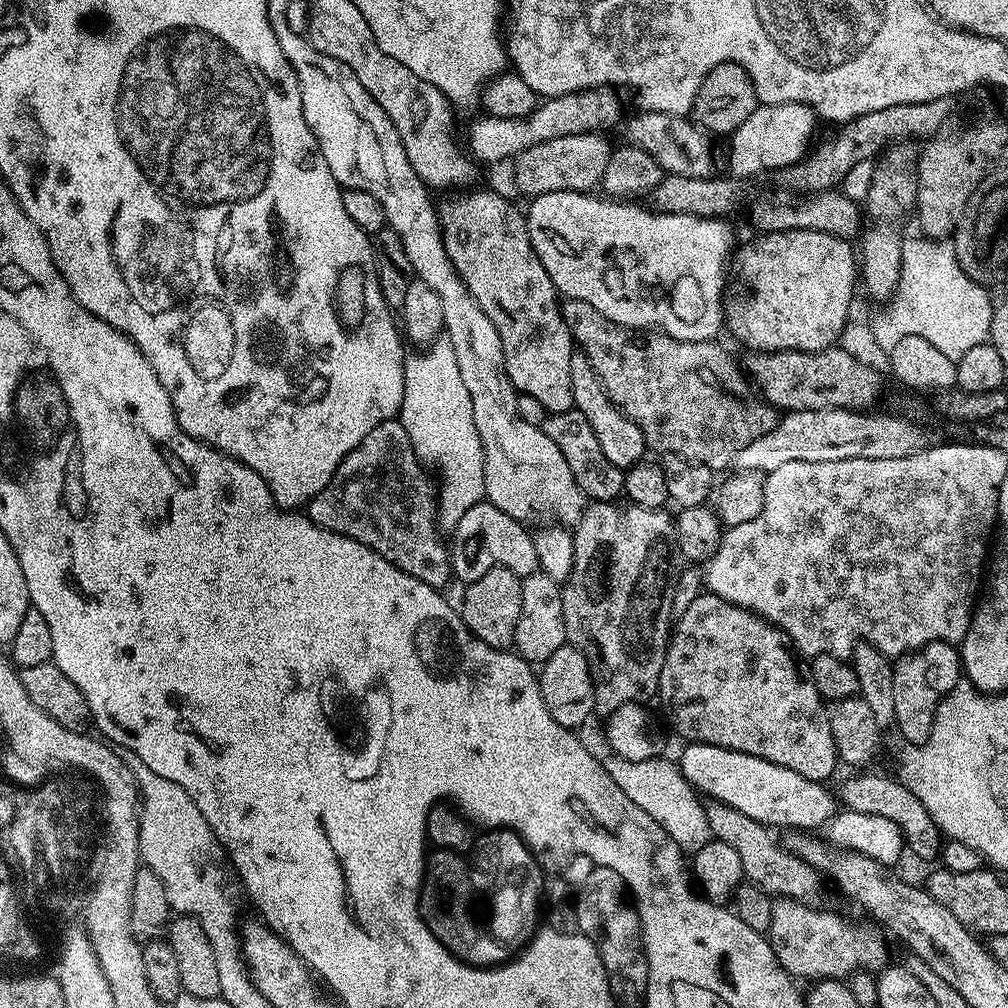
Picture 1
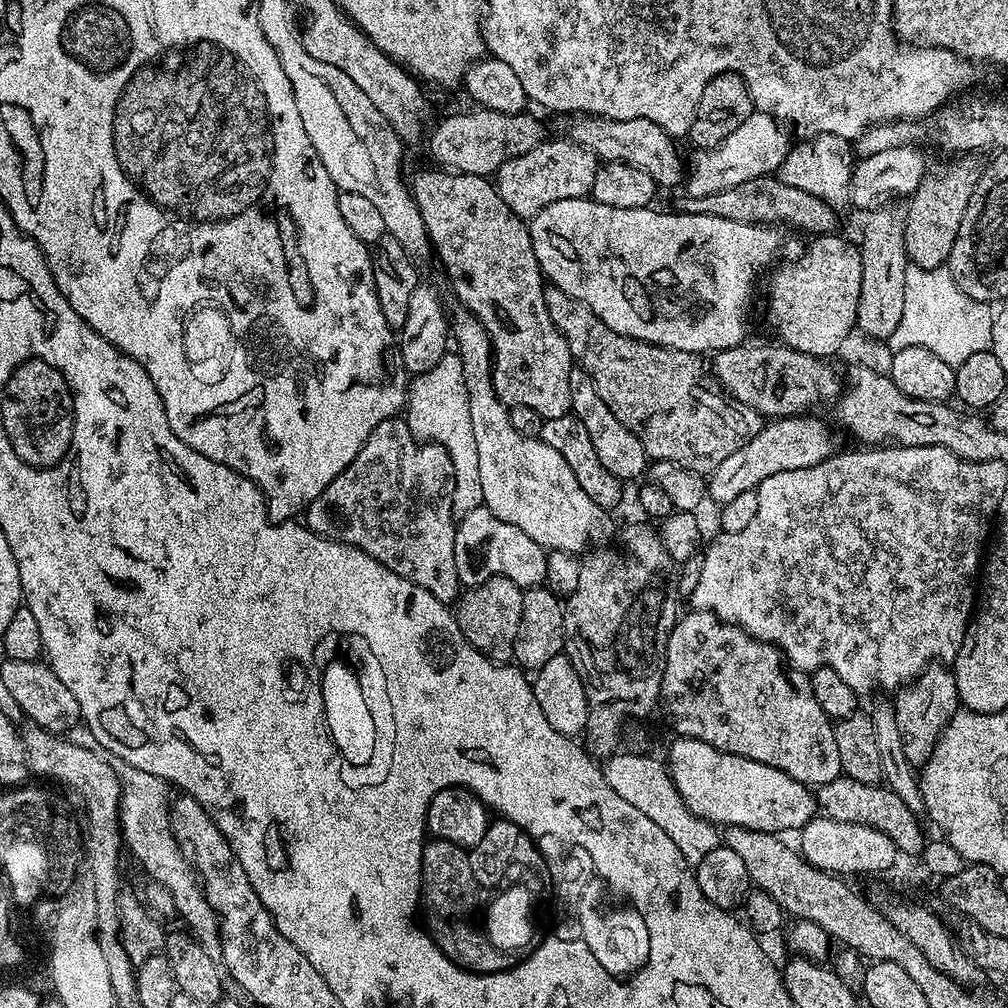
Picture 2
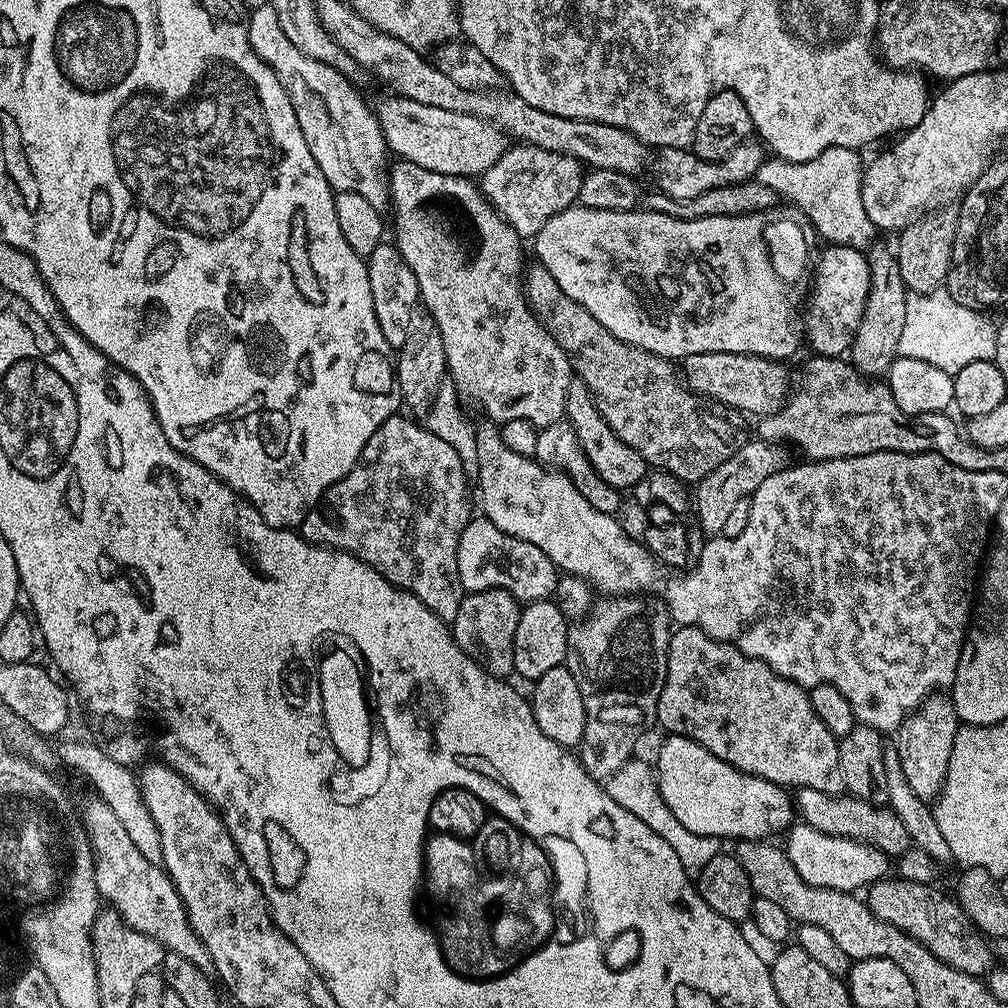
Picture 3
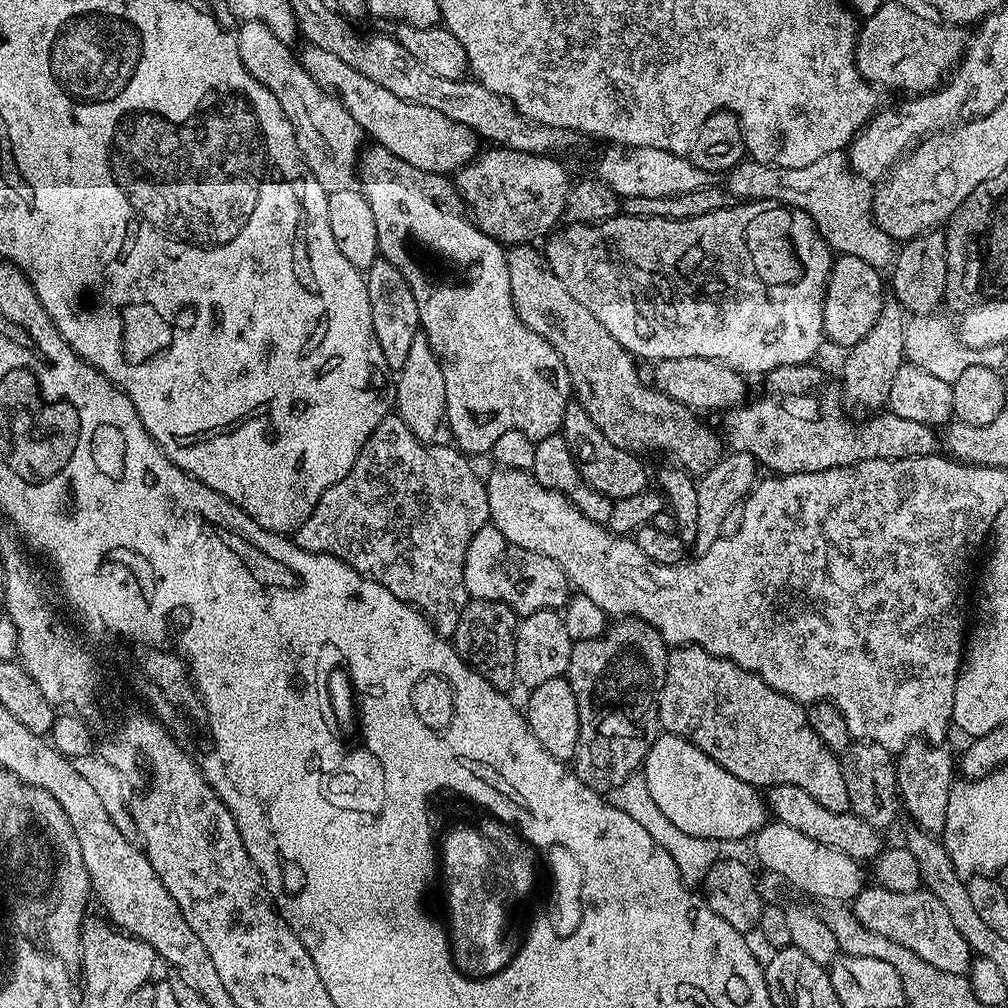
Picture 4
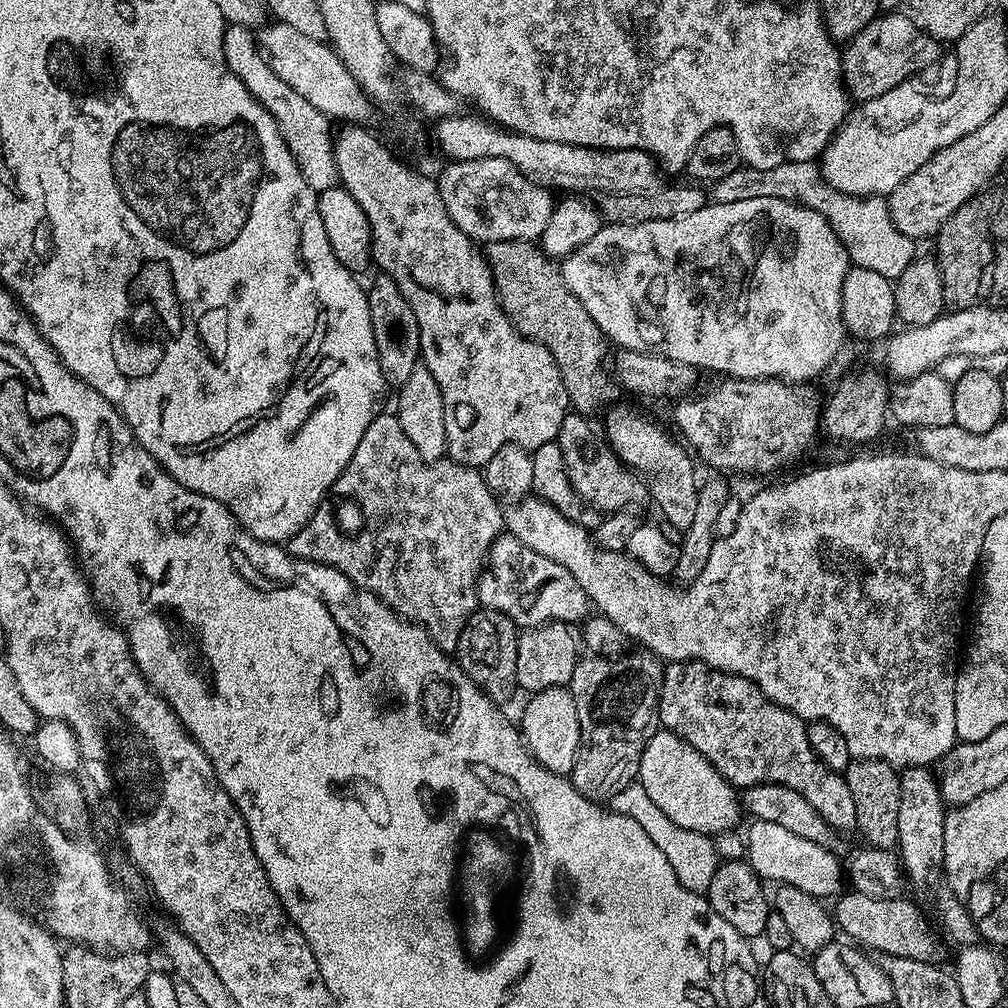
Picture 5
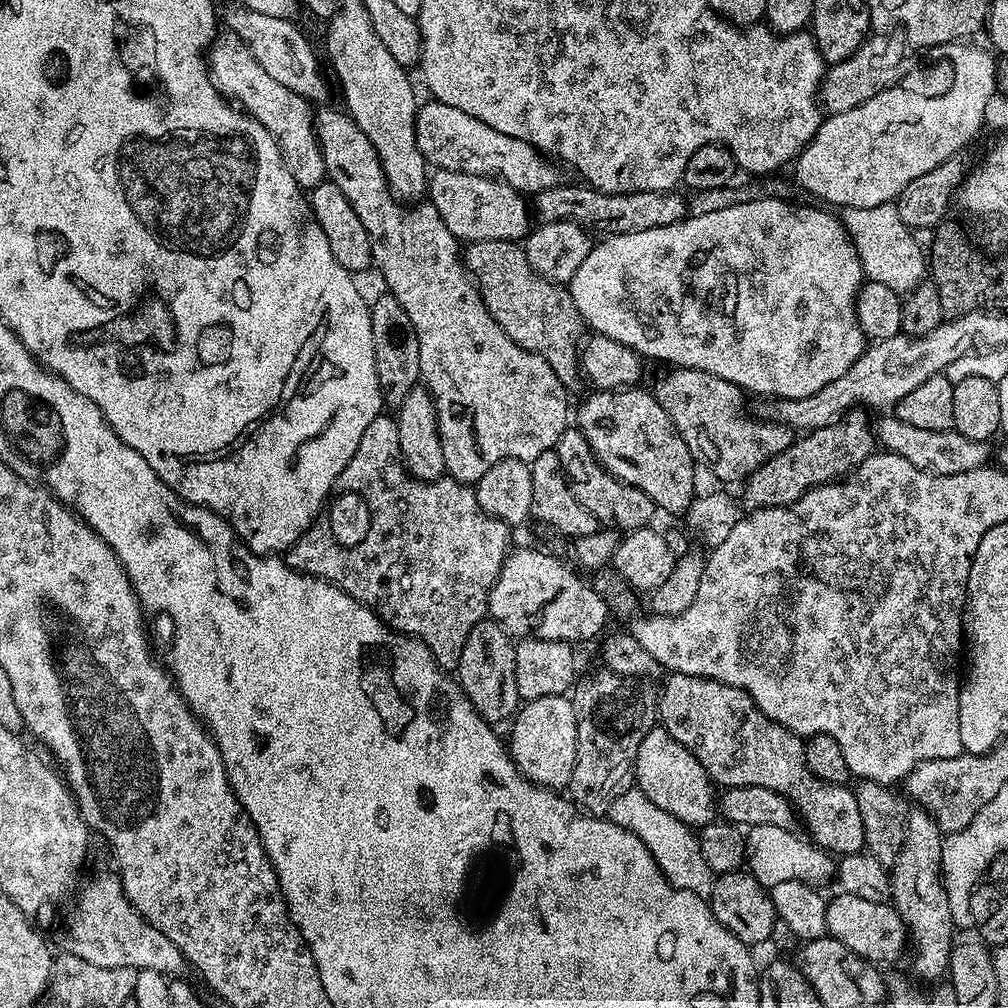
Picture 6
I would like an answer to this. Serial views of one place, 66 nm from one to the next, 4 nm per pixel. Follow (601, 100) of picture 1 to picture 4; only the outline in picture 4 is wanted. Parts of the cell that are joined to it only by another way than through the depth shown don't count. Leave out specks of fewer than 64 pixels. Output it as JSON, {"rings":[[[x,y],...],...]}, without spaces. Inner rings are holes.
{"rings":[[[311,46],[305,47],[305,49],[304,53],[299,53],[298,59],[310,74],[310,78],[314,78],[316,85],[335,96],[343,104],[347,112],[354,118],[354,122],[358,122],[365,137],[371,138],[386,150],[390,150],[390,154],[402,158],[402,162],[410,162],[410,166],[418,166],[418,170],[455,174],[476,159],[478,137],[466,125],[460,125],[427,106],[415,105],[414,102],[403,101],[397,95],[390,94],[390,90],[386,90],[386,86],[378,86],[378,82],[366,78],[366,74],[358,74],[358,70],[354,70],[354,66],[346,66],[346,62],[342,62],[342,58],[338,58],[338,54],[330,54],[330,50]]]}

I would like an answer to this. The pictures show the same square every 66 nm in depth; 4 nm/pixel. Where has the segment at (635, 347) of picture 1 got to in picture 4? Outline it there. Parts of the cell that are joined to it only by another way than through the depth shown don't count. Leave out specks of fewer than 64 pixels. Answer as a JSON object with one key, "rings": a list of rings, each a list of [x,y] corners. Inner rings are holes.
{"rings":[[[532,244],[511,245],[507,254],[510,294],[514,298],[518,318],[522,318],[522,322],[526,322],[534,334],[542,334],[542,338],[546,338],[546,342],[558,350],[568,371],[575,399],[584,407],[586,414],[590,414],[594,426],[598,426],[598,430],[602,430],[602,434],[606,434],[606,438],[610,438],[610,442],[619,448],[627,448],[637,454],[643,453],[643,448],[649,448],[652,452],[665,452],[673,456],[676,459],[673,461],[693,478],[705,476],[714,470],[726,452],[721,437],[716,437],[693,409],[682,406],[682,402],[674,402],[674,398],[662,394],[645,377],[645,381],[640,377],[641,365],[637,357],[625,350],[613,338],[610,330],[606,330],[606,326],[602,326],[602,322],[598,322],[598,318],[594,318],[594,314],[590,314],[590,310],[586,310],[586,306],[582,306],[582,302],[578,302],[578,298],[574,298],[566,286],[562,286],[562,278],[558,278],[555,270],[548,265],[547,255]]]}

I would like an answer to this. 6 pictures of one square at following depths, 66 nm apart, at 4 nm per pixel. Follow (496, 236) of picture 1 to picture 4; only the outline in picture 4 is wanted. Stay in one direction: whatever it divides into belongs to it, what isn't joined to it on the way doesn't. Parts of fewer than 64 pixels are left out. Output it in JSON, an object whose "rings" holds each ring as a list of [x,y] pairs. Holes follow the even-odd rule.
{"rings":[[[369,143],[361,151],[358,161],[358,187],[364,193],[366,202],[370,202],[370,211],[374,214],[374,226],[378,226],[380,256],[396,266],[398,274],[402,274],[402,278],[406,278],[406,286],[410,286],[410,291],[414,294],[414,302],[418,302],[418,318],[422,335],[430,342],[432,352],[442,366],[442,382],[446,382],[446,410],[444,411],[446,428],[447,431],[448,428],[452,431],[452,436],[456,439],[453,440],[455,447],[465,454],[473,454],[472,452],[488,454],[491,453],[494,442],[498,442],[498,437],[501,434],[506,434],[506,430],[518,430],[534,442],[547,436],[557,435],[564,423],[566,406],[574,396],[572,383],[558,350],[554,350],[554,346],[550,346],[550,342],[546,342],[546,338],[542,338],[542,334],[534,334],[534,330],[530,330],[530,326],[526,326],[526,322],[522,322],[522,318],[518,318],[518,310],[514,310],[514,298],[510,294],[510,270],[508,269],[508,254],[505,245],[494,237],[486,235],[469,219],[470,213],[464,207],[464,199],[457,192],[455,183],[447,175],[418,170],[418,166],[410,166],[410,162],[402,162],[402,158],[390,154],[390,150],[386,150],[381,144]]]}

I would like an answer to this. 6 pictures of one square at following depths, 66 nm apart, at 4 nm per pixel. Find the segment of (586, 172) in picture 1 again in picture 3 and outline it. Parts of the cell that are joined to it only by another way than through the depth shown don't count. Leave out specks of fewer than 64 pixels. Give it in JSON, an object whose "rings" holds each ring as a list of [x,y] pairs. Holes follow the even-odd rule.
{"rings":[[[517,143],[479,177],[478,187],[492,208],[521,238],[535,238],[554,214],[579,201],[585,169],[579,160],[542,150],[533,144]]]}

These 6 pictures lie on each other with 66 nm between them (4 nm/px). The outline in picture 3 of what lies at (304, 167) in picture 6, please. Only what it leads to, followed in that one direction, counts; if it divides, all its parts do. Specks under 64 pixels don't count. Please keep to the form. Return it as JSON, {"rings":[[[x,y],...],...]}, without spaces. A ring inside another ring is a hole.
{"rings":[[[268,3],[252,8],[250,14],[252,17],[246,20],[250,46],[256,57],[264,64],[269,64],[274,70],[274,74],[280,79],[280,85],[290,98],[290,106],[294,106],[298,126],[302,126],[302,138],[306,138],[306,146],[310,146],[310,154],[314,154],[314,162],[318,162],[318,170],[322,170],[328,185],[336,192],[362,194],[362,198],[366,198],[366,202],[370,202],[370,206],[381,210],[387,209],[390,197],[386,165],[389,163],[390,153],[386,138],[380,129],[380,123],[376,120],[375,111],[356,93],[355,88],[357,87],[347,76],[343,76],[326,62],[306,58],[306,54],[302,54],[302,50],[298,50],[298,46],[294,46],[294,42],[290,42],[290,38],[286,38],[285,31],[278,23],[278,14],[274,14],[274,10]]]}

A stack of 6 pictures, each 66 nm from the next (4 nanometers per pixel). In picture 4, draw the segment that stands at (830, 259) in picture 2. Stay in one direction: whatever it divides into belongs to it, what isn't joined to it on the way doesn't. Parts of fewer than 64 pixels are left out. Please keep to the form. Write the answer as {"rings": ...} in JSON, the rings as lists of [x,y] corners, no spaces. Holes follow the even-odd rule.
{"rings":[[[837,255],[832,265],[832,277],[828,280],[828,293],[824,299],[824,334],[833,340],[841,350],[853,348],[866,334],[870,326],[878,322],[886,299],[886,280],[880,277],[881,269],[868,265],[861,258]]]}

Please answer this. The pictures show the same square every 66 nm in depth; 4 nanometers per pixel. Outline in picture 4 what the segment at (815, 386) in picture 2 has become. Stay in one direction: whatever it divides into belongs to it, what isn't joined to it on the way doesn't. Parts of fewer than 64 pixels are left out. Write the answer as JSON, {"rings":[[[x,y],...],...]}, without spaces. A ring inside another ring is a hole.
{"rings":[[[666,358],[665,360],[657,360],[651,365],[652,376],[651,383],[662,394],[666,394],[670,398],[674,398],[674,402],[682,402],[682,406],[691,408],[697,413],[716,412],[719,408],[723,410],[731,410],[740,407],[749,399],[748,384],[745,373],[740,372],[736,368],[732,368],[729,364],[723,364],[717,360],[710,358]]]}

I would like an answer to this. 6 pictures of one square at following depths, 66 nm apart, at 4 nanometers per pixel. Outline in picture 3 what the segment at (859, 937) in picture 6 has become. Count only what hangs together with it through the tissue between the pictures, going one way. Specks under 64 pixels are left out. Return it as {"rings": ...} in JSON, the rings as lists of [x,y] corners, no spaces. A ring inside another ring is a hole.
{"rings":[[[885,878],[868,885],[866,903],[878,920],[902,930],[910,938],[926,946],[926,950],[930,950],[934,958],[946,962],[946,966],[962,974],[987,977],[998,964],[993,945],[973,927],[955,899],[938,889],[939,887],[922,882]]]}

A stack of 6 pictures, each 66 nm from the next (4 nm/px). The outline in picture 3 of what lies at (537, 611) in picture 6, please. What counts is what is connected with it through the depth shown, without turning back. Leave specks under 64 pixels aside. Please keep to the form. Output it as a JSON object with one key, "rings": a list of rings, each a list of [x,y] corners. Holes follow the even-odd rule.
{"rings":[[[483,514],[477,515],[468,521],[468,525],[462,530],[462,538],[458,538],[458,578],[462,582],[465,593],[481,592],[491,588],[506,590],[516,600],[531,602],[534,600],[547,600],[550,594],[556,591],[558,569],[538,546],[530,546],[530,542],[522,542],[494,526]]]}

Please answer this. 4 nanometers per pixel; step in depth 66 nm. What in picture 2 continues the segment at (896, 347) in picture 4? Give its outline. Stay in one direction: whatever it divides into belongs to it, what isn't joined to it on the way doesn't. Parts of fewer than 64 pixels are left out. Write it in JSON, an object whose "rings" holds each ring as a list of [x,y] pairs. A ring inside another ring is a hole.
{"rings":[[[907,207],[880,208],[869,214],[858,239],[862,258],[862,288],[858,294],[856,328],[880,342],[887,341],[894,330],[898,330],[906,302],[906,270],[910,267],[904,237],[907,217]]]}

